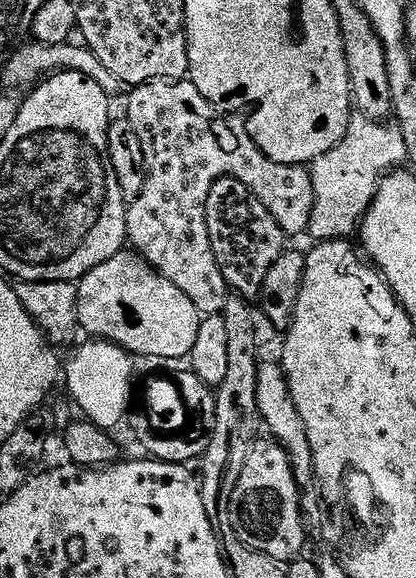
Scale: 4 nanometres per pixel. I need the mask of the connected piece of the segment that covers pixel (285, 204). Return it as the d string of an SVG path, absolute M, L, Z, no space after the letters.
M189 79L180 81L149 81L143 85L133 86L129 90L130 102L126 105L125 120L132 123L132 131L136 131L140 139L140 147L144 151L142 168L146 170L146 182L142 193L136 200L129 202L126 210L126 236L129 244L144 258L152 268L164 279L176 283L188 299L203 315L221 314L227 298L230 296L229 285L220 274L219 264L212 254L211 240L208 239L206 200L212 183L221 177L234 177L280 223L287 235L305 234L310 227L314 192L310 170L304 165L276 163L256 147L256 143L248 136L245 128L234 130L227 118L196 87Z

